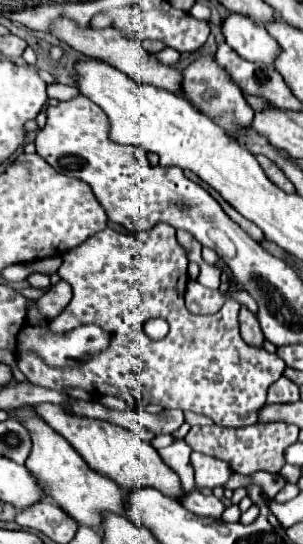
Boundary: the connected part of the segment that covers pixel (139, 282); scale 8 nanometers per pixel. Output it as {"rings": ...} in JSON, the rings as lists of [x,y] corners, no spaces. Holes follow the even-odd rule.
{"rings":[[[156,224],[150,232],[136,234],[122,234],[112,228],[106,228],[90,236],[86,242],[82,242],[82,246],[68,250],[62,256],[58,276],[72,286],[74,296],[66,310],[50,322],[48,330],[52,330],[54,334],[64,334],[68,330],[74,330],[76,326],[94,324],[100,326],[106,334],[110,334],[110,344],[100,354],[74,368],[52,368],[44,364],[38,354],[18,354],[16,364],[32,384],[50,390],[64,390],[68,386],[76,386],[92,396],[104,396],[104,378],[108,378],[110,386],[106,388],[106,392],[122,398],[124,402],[128,402],[130,408],[136,408],[142,402],[160,400],[160,396],[164,396],[164,408],[192,410],[212,418],[216,424],[222,426],[240,428],[258,422],[258,412],[266,406],[268,386],[282,376],[286,364],[276,354],[270,354],[264,348],[248,346],[242,340],[238,324],[240,302],[226,302],[222,310],[212,316],[194,316],[186,310],[184,294],[188,284],[188,256],[184,254],[184,248],[176,242],[176,230],[172,230],[172,226]],[[152,316],[170,322],[170,332],[166,334],[166,338],[152,340],[146,334],[144,324]],[[126,378],[136,378],[138,386],[132,390]]]}

